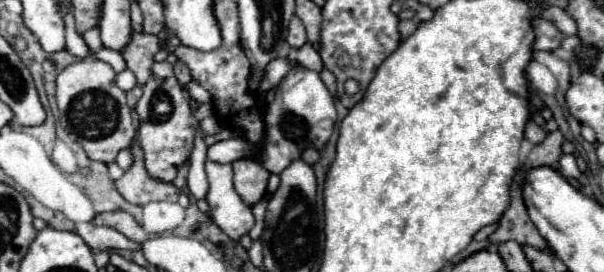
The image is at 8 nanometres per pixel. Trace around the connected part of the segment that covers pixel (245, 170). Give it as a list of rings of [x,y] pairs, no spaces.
[[[237,160],[233,164],[233,172],[235,190],[249,206],[253,206],[265,196],[269,172],[257,160]]]

